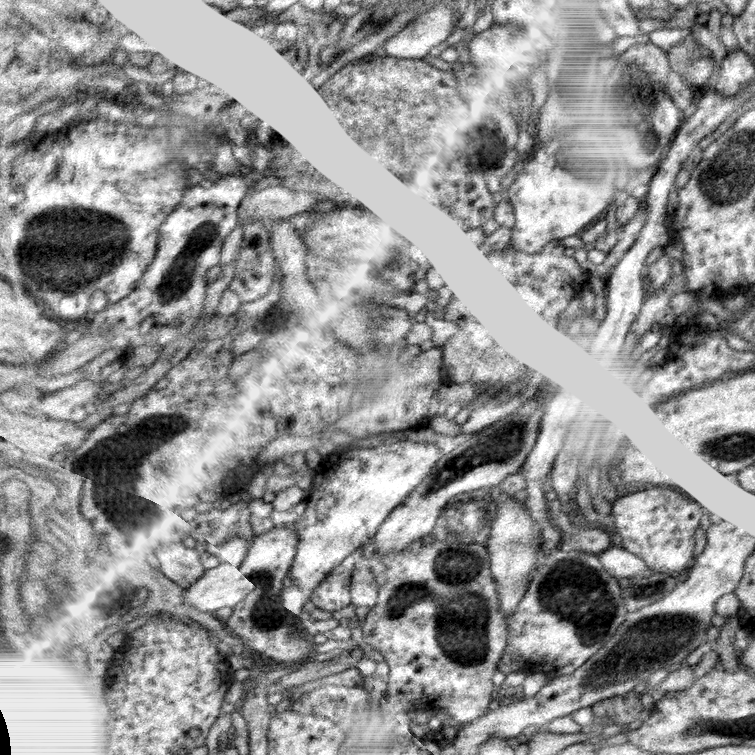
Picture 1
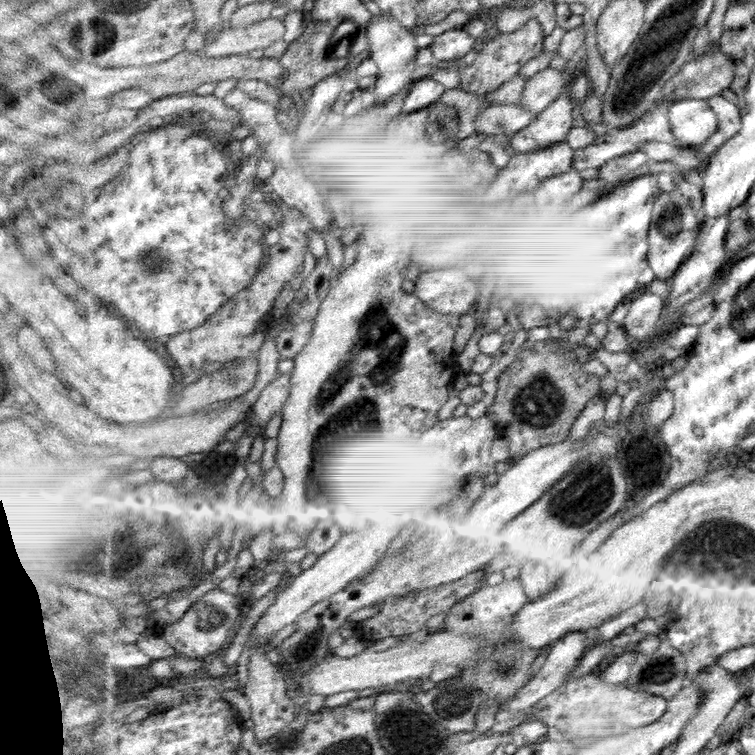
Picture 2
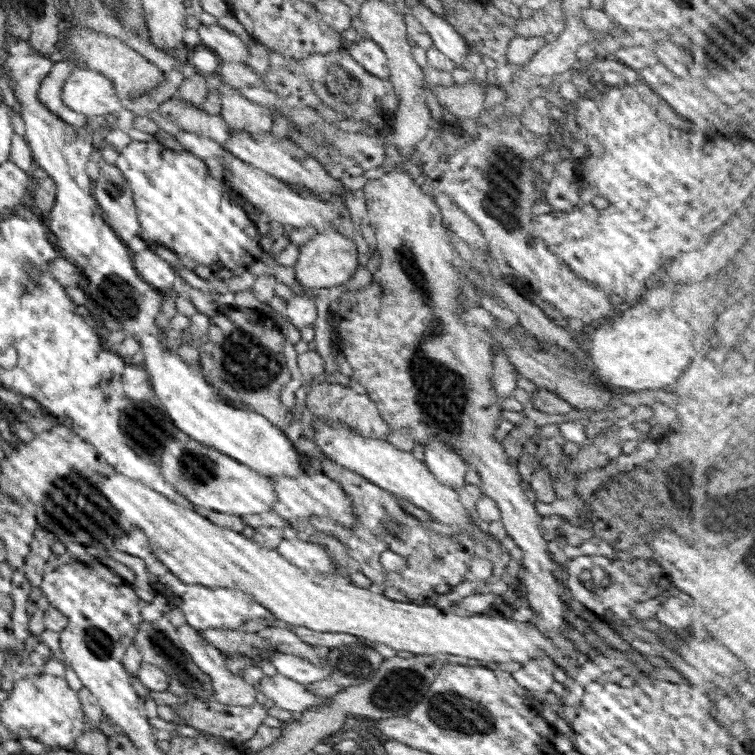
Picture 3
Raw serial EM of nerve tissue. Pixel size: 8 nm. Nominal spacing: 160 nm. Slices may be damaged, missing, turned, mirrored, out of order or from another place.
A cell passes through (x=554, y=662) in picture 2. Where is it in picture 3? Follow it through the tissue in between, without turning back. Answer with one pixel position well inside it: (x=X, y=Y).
(x=293, y=668)

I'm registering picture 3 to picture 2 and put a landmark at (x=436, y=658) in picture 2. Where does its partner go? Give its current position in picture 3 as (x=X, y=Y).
(x=371, y=619)

